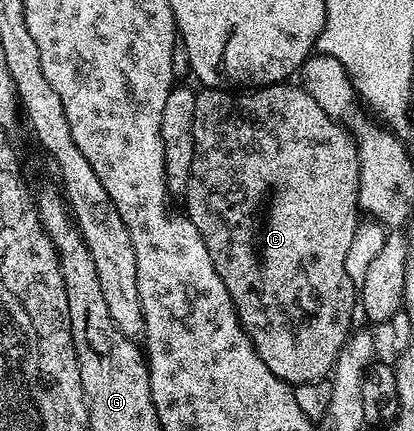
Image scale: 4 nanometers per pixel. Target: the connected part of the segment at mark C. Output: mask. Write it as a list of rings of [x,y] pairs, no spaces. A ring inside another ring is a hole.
[[[278,83],[250,88],[248,91],[230,91],[228,89],[202,88],[195,97],[194,111],[194,158],[191,164],[190,178],[183,196],[184,212],[195,223],[199,235],[203,235],[203,243],[207,243],[207,251],[211,254],[211,263],[215,271],[219,271],[219,279],[223,279],[223,287],[227,287],[227,295],[231,295],[231,303],[237,312],[237,318],[245,334],[251,339],[259,359],[267,363],[267,367],[279,379],[288,385],[302,385],[326,380],[333,372],[333,364],[337,356],[345,348],[345,340],[349,338],[353,321],[353,312],[359,301],[311,301],[309,295],[313,285],[309,283],[353,283],[347,275],[347,251],[351,248],[351,239],[355,239],[355,231],[359,224],[359,155],[357,144],[345,126],[333,121],[327,111],[315,103],[308,88],[301,89],[294,83]]]

